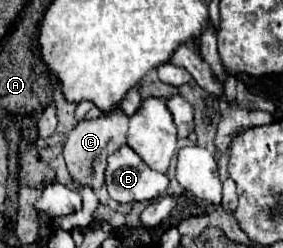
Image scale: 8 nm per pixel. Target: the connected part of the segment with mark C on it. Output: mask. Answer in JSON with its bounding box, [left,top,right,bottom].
[64,109,128,187]

